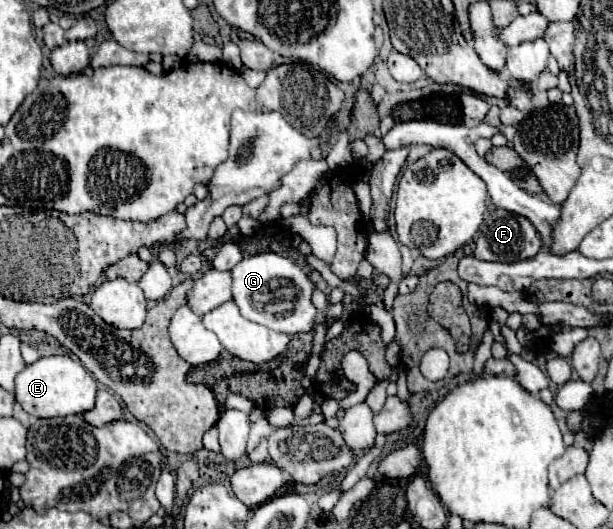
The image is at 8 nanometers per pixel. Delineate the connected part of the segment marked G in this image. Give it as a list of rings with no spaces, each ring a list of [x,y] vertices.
[[[269,251],[245,257],[231,269],[231,273],[233,273],[233,301],[247,319],[265,325],[277,333],[285,333],[289,337],[313,331],[319,317],[319,311],[311,301],[315,283],[297,263],[279,253]]]

